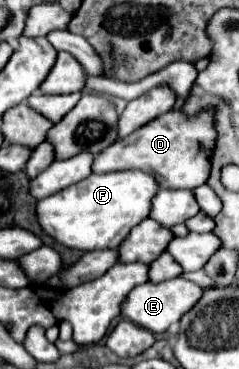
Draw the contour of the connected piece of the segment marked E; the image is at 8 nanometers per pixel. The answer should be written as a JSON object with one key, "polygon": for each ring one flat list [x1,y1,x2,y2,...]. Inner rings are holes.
{"polygon":[[175,277,169,281,161,281,161,283,143,283,139,287,135,287,127,301,123,303,123,317,127,317,129,321,137,323,139,327,145,327,153,333,165,333,173,323,177,323,199,299,203,297,203,289,199,285,195,285,189,279,183,277]]}

